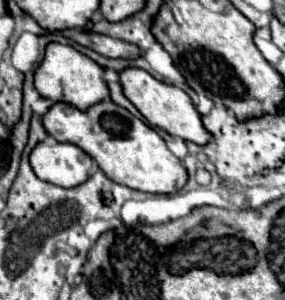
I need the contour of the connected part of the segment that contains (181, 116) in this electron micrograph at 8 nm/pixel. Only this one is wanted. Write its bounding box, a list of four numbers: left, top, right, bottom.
[119,68,211,146]

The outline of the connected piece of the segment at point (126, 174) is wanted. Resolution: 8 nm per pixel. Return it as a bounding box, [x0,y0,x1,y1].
[43,100,187,194]

